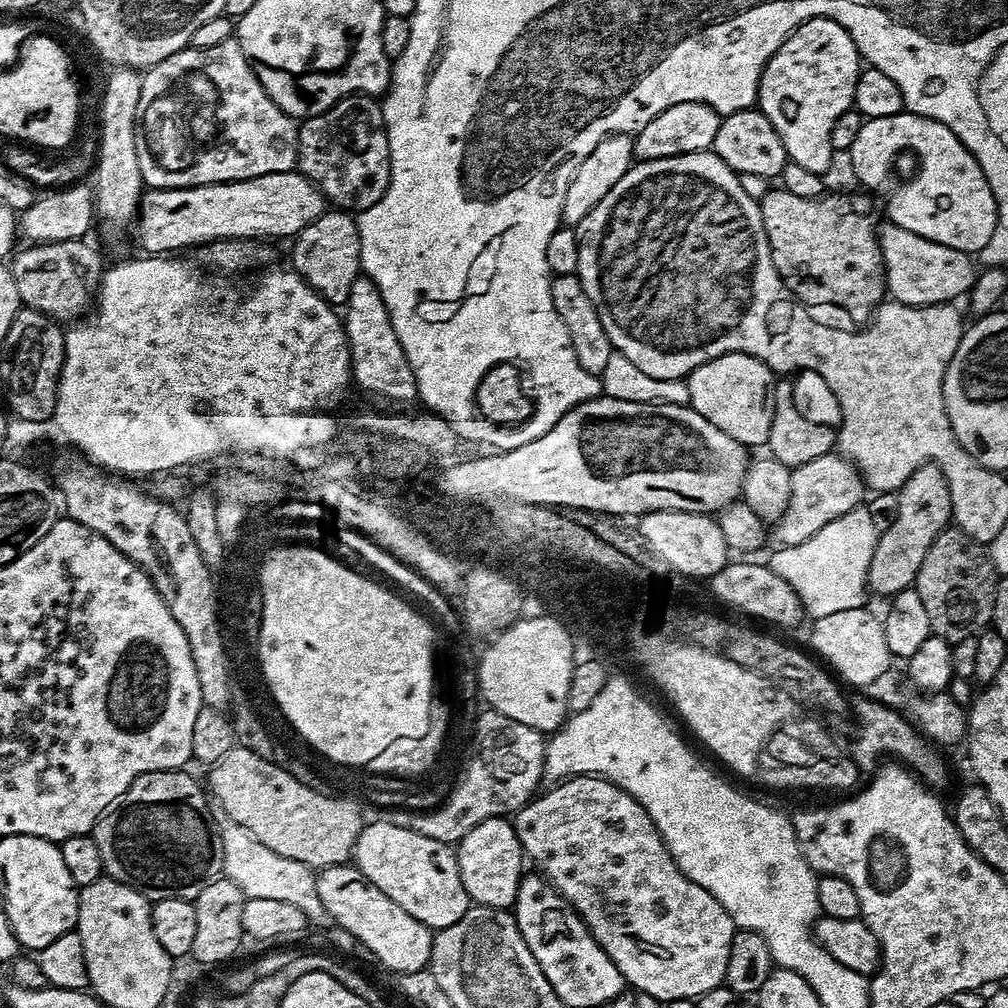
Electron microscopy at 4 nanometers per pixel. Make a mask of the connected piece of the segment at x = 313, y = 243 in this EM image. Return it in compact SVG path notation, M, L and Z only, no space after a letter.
M326 210L317 220L310 222L291 241L291 267L312 287L324 300L332 306L347 305L350 298L350 286L362 275L360 267L360 239L356 229L356 221L347 211Z

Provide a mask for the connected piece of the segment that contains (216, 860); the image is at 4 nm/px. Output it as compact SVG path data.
M188 770L147 772L139 776L115 805L97 820L90 833L96 839L98 854L102 854L104 872L111 879L138 890L152 902L162 898L195 901L204 887L221 875L224 867L222 842L215 827L210 826L214 812L208 809L210 800L202 784L201 788Z

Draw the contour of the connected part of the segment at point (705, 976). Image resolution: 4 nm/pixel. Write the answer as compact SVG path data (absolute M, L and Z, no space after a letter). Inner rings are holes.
M573 776L563 782L557 783L556 788L549 792L541 791L539 795L528 801L514 816L514 827L520 847L524 849L529 861L537 860L540 863L539 871L545 880L563 896L564 901L572 906L572 909L584 919L584 925L588 927L592 936L606 950L606 954L618 966L618 970L624 975L625 981L632 984L640 992L645 992L648 996L653 996L656 1000L667 1002L669 1000L696 1000L702 994L710 990L721 987L724 984L726 974L726 962L730 958L730 942L734 925L730 914L712 895L702 886L690 882L678 870L674 858L668 853L668 848L664 845L664 840L660 837L660 832L656 828L656 823L646 814L646 810L631 796L626 790L622 790L616 784L611 784L603 776Z

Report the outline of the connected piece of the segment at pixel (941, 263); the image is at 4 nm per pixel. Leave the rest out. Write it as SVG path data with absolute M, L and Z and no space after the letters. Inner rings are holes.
M884 222L884 225L879 225L878 235L880 238L880 253L884 259L884 282L886 285L886 292L893 300L897 300L899 304L909 304L910 306L922 306L923 304L946 304L949 302L959 301L959 296L971 293L972 284L976 281L978 275L978 268L972 265L973 257L962 250L954 250L950 246L942 246L938 242L930 242L926 238L922 238L918 234L914 234L910 230L902 230L897 224L891 222Z

